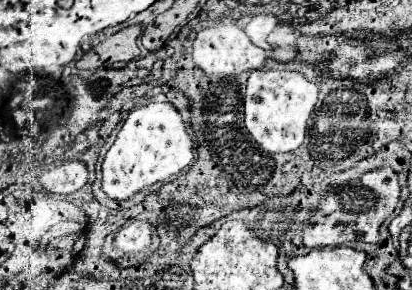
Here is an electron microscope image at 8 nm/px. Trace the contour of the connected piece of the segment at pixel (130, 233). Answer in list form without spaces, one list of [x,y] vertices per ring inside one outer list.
[[[136,220],[128,226],[124,226],[116,238],[114,238],[116,248],[128,252],[128,254],[138,254],[146,252],[152,244],[152,226],[144,220]]]

